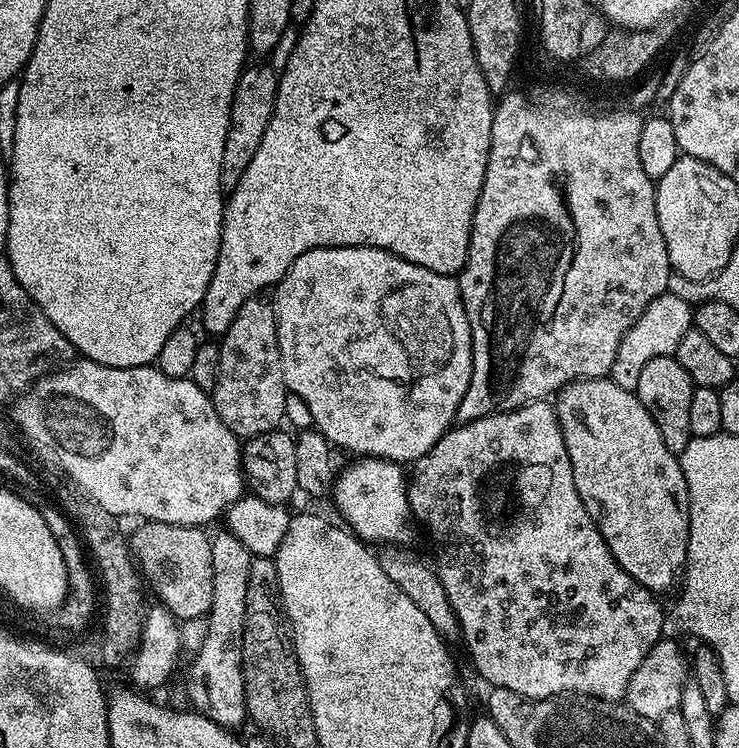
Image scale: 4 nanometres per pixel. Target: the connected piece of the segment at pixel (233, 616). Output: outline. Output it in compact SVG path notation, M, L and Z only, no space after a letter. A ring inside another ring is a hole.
M221 530L212 532L210 536L210 562L214 570L214 594L212 605L207 614L208 628L201 649L192 657L192 665L188 668L188 696L192 699L191 707L201 712L206 718L218 722L229 730L235 729L235 724L245 723L246 709L244 707L244 663L242 662L242 634L246 622L246 582L250 582L250 562L254 559L252 552L238 542L233 532Z

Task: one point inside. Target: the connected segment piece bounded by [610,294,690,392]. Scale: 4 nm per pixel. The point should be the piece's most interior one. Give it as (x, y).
(663, 324)

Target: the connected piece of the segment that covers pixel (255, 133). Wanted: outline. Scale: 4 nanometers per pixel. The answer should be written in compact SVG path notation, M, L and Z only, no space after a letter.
M267 63L245 67L241 72L230 110L230 126L226 134L226 146L222 146L222 170L220 171L220 187L231 190L238 186L242 174L246 174L246 166L254 158L258 146L262 143L262 134L266 134L266 126L274 114L274 102L280 85L278 74Z

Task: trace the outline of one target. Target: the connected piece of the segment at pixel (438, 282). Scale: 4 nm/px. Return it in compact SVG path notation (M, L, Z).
M315 248L306 250L306 254L292 263L280 283L275 285L275 292L276 333L285 389L304 403L314 428L330 445L345 448L348 452L360 452L356 454L364 458L414 462L422 458L422 454L426 454L453 427L456 411L472 377L472 331L464 300L460 297L460 285L453 277L439 276L414 262L406 262L385 248Z

